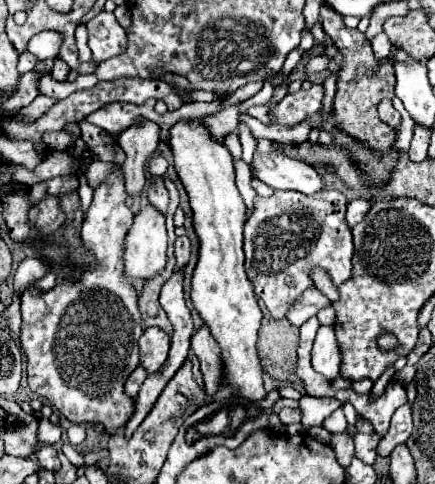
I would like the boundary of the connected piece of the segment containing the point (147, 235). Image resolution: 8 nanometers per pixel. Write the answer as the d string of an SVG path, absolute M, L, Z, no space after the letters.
M145 205L133 217L133 225L127 231L123 243L123 261L125 261L125 275L127 277L141 277L149 279L161 273L167 261L167 231L165 231L165 215L157 211L153 205Z

